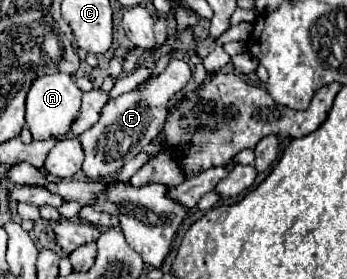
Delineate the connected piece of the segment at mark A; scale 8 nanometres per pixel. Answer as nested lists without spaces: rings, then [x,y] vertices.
[[[58,72],[58,74],[36,78],[26,96],[26,124],[32,132],[32,138],[46,140],[50,136],[66,134],[70,128],[70,122],[76,118],[80,110],[80,98],[82,98],[82,92],[74,86],[74,78],[68,74]]]

